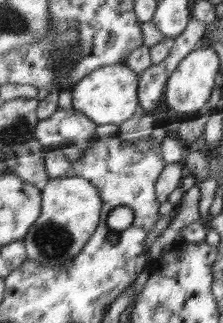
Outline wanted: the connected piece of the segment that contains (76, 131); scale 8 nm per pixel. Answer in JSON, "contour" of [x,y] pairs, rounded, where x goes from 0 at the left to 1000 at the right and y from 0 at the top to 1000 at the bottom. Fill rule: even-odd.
{"contour":[[[265,337],[161,387],[148,424],[202,458],[265,461],[291,446],[372,446],[390,461],[430,390],[345,341]]]}

